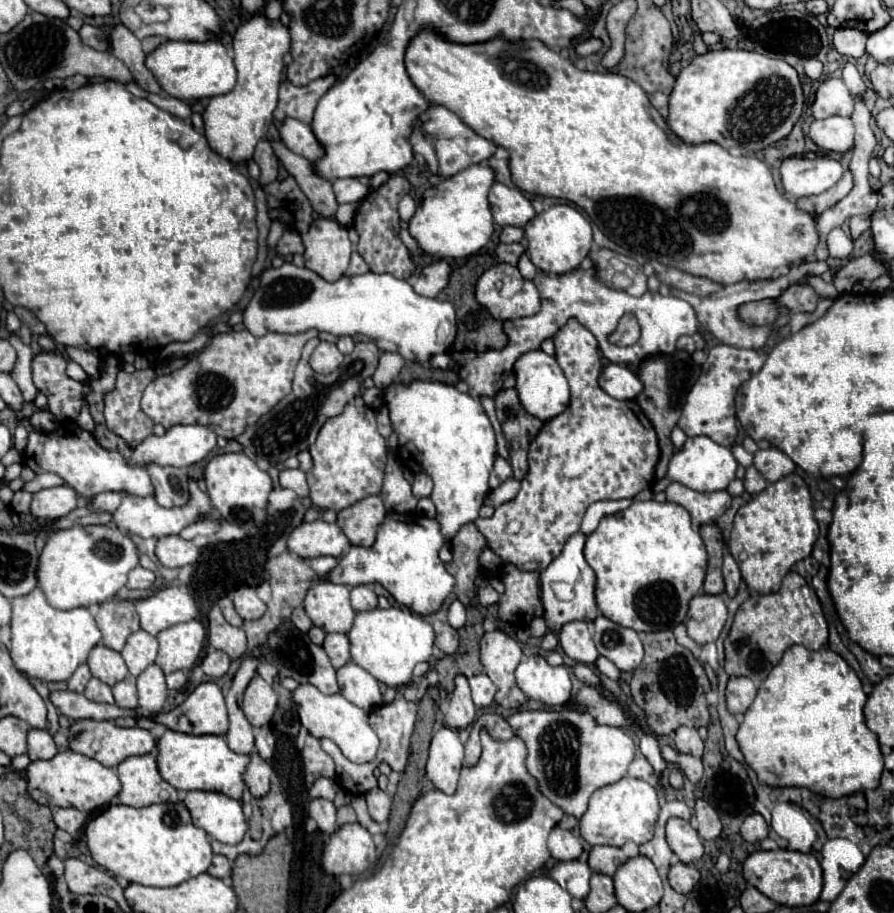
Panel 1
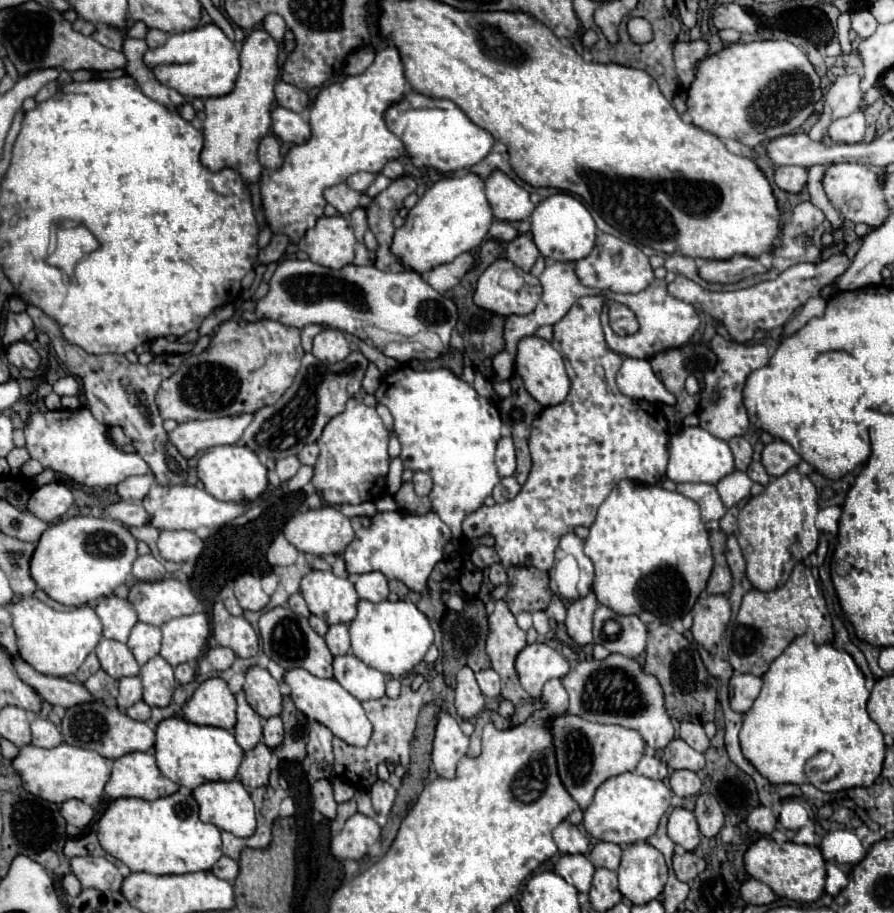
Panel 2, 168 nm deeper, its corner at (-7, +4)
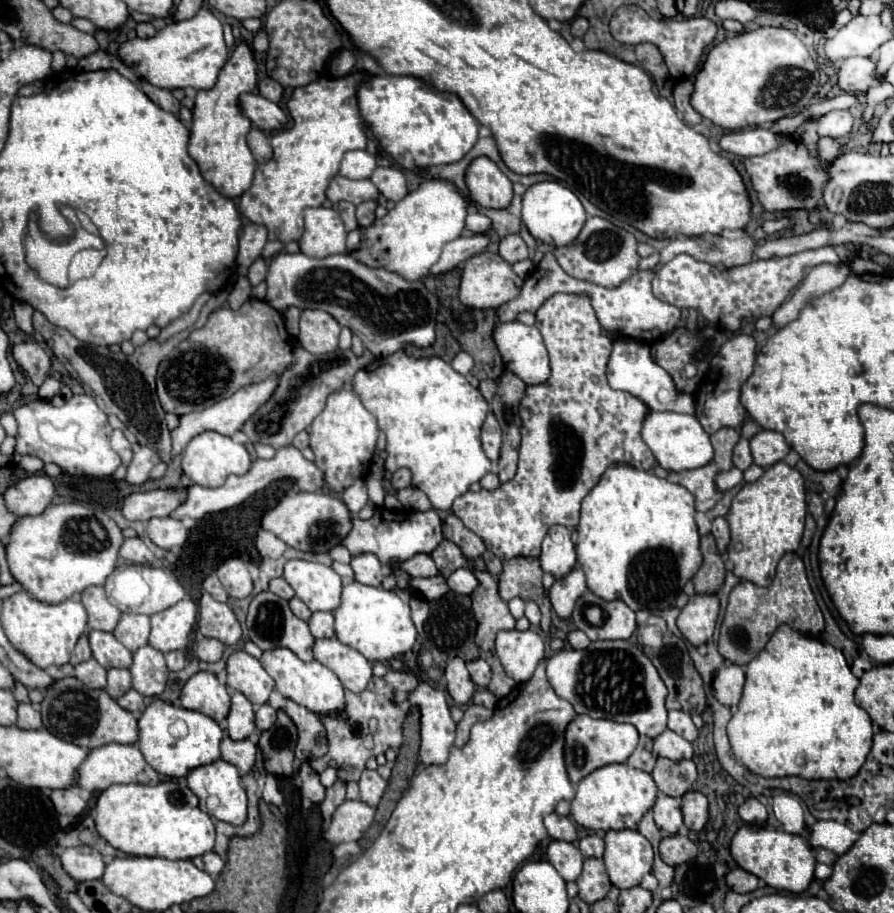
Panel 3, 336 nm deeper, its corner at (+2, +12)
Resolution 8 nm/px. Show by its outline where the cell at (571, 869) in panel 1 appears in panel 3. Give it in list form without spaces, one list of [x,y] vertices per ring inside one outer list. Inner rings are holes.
[[[552,840],[548,850],[546,850],[546,858],[550,864],[554,864],[554,868],[558,870],[558,874],[570,882],[576,880],[582,872],[582,864],[584,858],[578,852],[578,848],[570,842],[560,842],[560,840]]]

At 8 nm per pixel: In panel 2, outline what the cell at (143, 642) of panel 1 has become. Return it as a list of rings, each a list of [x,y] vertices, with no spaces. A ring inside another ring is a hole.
[[[137,622],[133,626],[133,630],[131,630],[131,634],[129,634],[127,646],[133,652],[133,656],[139,662],[139,666],[143,666],[147,660],[151,660],[153,656],[159,654],[161,628],[145,624],[145,622]]]

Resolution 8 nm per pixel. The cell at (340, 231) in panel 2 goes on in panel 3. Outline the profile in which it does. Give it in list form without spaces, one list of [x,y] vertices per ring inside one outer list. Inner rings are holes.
[[[306,208],[304,234],[298,240],[300,252],[310,258],[326,258],[346,252],[346,230],[342,218],[332,208]]]

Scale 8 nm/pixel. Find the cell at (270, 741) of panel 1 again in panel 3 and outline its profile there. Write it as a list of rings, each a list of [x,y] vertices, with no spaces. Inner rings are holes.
[[[262,704],[256,710],[256,726],[258,730],[268,730],[276,722],[276,710],[270,704]]]

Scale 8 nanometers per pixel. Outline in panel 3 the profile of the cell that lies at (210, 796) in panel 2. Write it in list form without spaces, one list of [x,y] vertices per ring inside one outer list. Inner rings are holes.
[[[216,760],[206,766],[198,766],[196,770],[190,772],[188,776],[188,788],[198,796],[202,812],[210,814],[216,820],[240,826],[246,822],[246,792],[240,784],[240,774],[238,768],[224,760]]]

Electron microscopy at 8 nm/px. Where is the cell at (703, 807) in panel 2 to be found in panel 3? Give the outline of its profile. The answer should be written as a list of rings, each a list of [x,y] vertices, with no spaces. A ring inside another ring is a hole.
[[[690,790],[682,796],[682,814],[684,824],[692,832],[700,832],[708,820],[708,800],[702,792]]]

